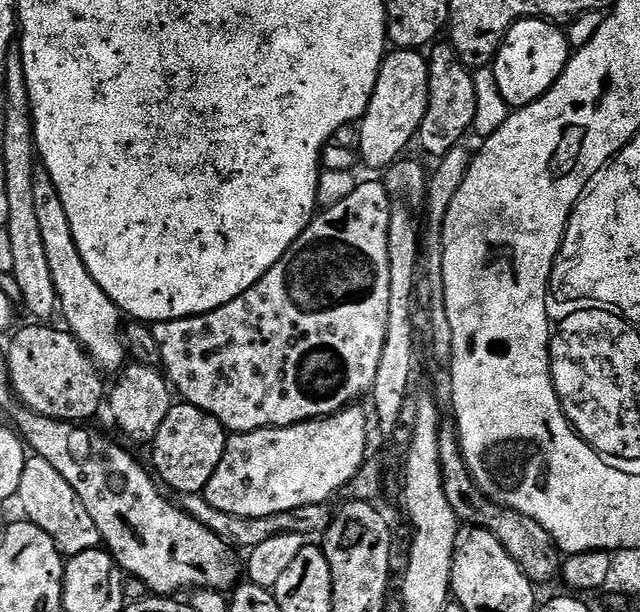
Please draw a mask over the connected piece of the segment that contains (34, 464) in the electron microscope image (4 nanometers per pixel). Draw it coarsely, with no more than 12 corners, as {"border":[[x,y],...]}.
{"border":[[25,458],[18,504],[61,556],[102,540],[50,461]]}

